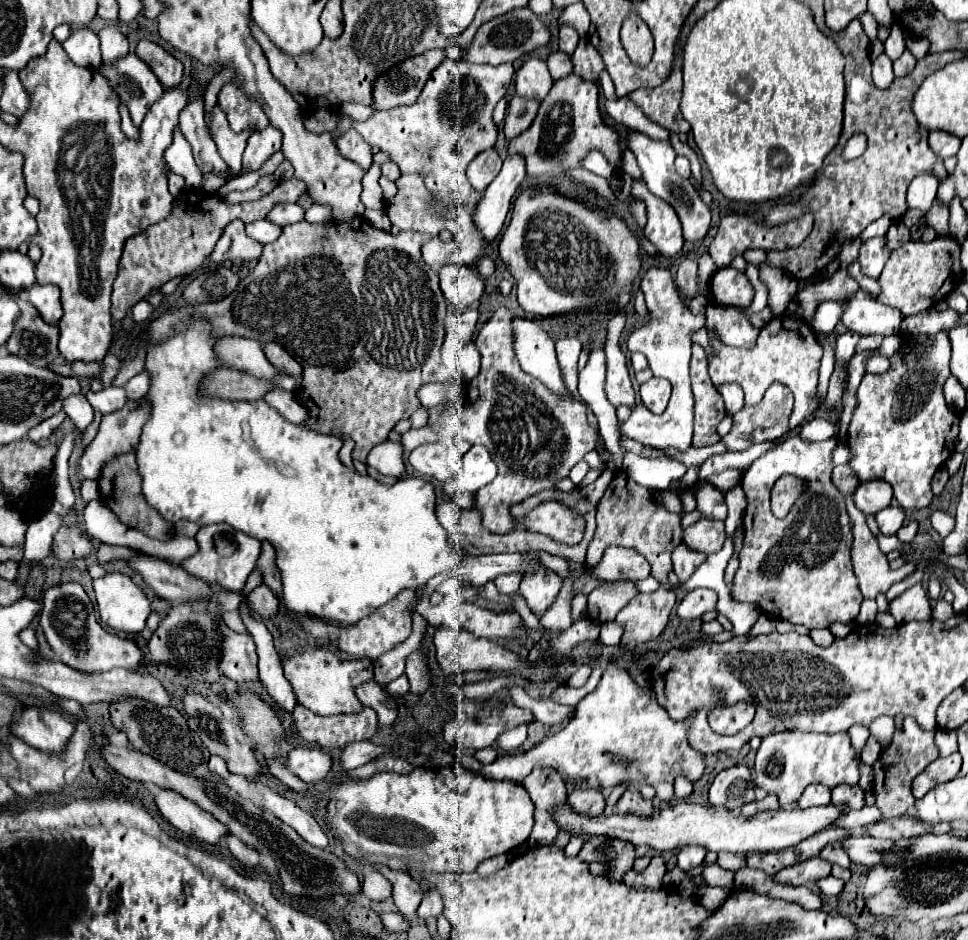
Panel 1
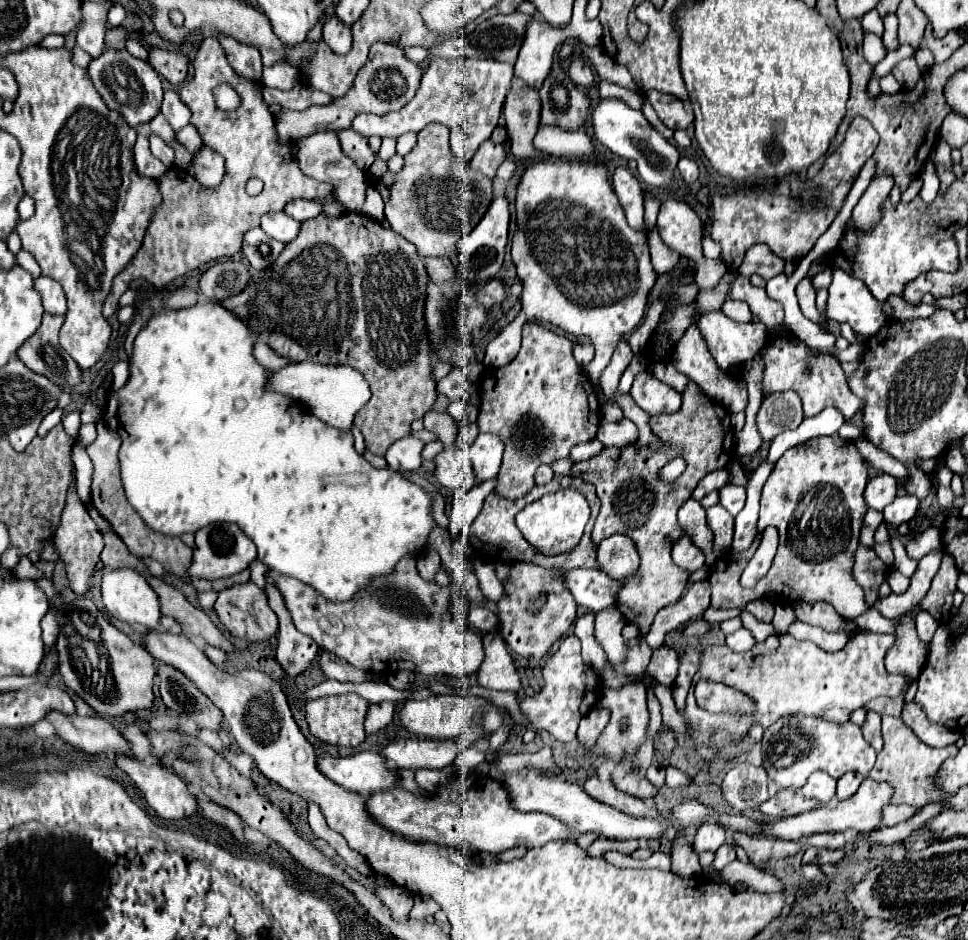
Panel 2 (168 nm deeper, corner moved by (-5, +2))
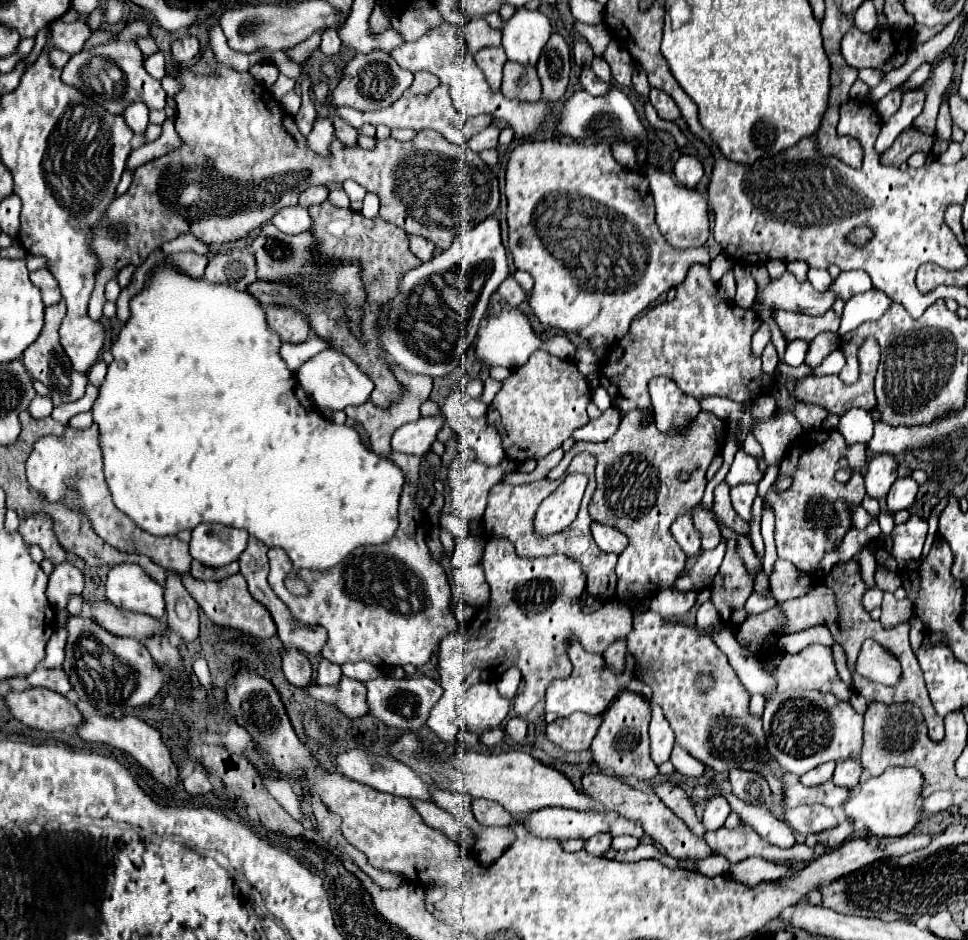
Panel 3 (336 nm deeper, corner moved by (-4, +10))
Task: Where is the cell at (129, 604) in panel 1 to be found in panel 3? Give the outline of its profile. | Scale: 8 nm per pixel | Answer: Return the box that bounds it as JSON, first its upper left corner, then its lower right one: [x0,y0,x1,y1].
[106,562,164,620]

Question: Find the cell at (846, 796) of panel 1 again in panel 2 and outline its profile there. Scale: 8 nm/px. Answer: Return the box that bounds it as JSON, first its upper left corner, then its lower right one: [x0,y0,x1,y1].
[837,772,865,800]

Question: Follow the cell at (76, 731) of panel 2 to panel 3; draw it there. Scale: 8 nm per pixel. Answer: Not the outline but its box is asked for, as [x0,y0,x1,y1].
[6,688,84,732]

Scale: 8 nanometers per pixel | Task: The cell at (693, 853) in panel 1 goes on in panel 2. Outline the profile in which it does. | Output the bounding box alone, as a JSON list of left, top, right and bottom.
[693,822,727,854]

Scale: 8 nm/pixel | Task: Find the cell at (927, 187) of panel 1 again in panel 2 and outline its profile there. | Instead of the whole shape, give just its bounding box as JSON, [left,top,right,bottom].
[933,138,951,168]

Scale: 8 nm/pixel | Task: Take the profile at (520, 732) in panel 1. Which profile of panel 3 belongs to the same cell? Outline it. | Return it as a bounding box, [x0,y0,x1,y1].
[505,717,528,742]

